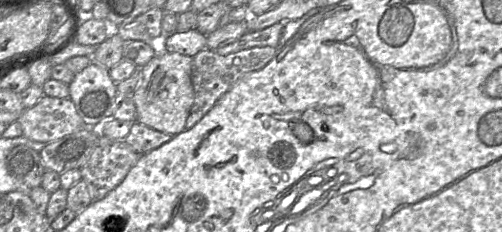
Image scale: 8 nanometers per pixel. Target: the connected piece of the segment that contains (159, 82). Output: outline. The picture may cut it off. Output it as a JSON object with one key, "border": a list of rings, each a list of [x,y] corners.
{"border":[[[159,47],[159,52],[141,68],[142,80],[134,92],[137,122],[170,135],[186,130],[186,120],[194,102],[192,60],[191,56],[166,52]]]}

